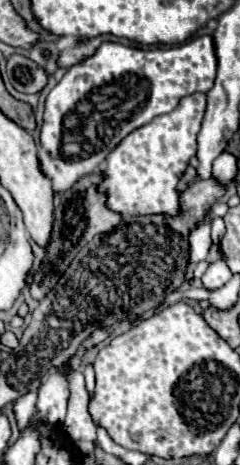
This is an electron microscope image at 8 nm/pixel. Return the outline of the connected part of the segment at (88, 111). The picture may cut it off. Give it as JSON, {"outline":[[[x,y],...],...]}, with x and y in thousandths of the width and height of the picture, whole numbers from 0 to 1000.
{"outline":[[[879,75],[804,80],[746,101],[638,101],[571,105],[504,92],[429,88],[413,105],[288,144],[263,170],[204,196],[188,217],[188,265],[171,273],[163,346],[179,372],[221,389],[229,411],[279,411],[338,376],[413,368],[446,333],[563,277],[613,269],[638,252],[704,243],[738,230],[746,213],[804,200],[863,200],[904,161],[904,118]]]}

